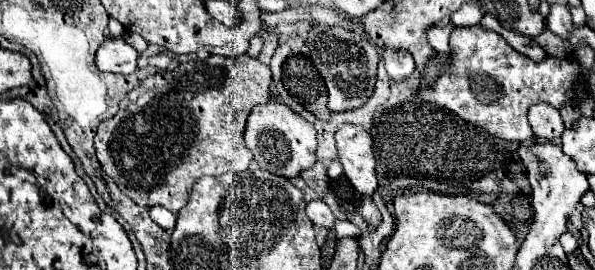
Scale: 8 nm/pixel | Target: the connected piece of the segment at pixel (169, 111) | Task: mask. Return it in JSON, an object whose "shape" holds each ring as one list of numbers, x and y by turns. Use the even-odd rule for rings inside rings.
{"shape":[[242,54,236,58,204,56,202,60,184,62,176,70,164,70,148,76,120,102,114,118,98,126,94,146,102,170,140,206,166,206,178,212,190,200,192,184,202,176,222,176,226,172,244,172,252,162,244,144,244,126,250,110,270,96,272,72,260,60]]}

